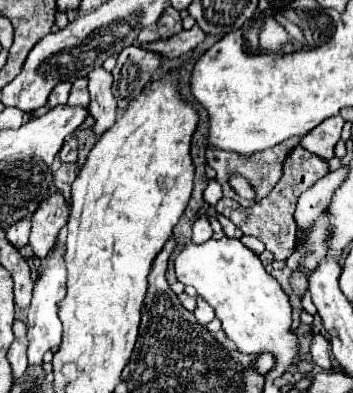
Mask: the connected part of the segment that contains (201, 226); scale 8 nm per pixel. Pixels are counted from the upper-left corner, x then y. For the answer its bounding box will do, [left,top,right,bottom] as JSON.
[192,216,212,244]

